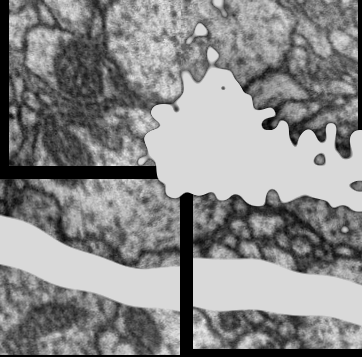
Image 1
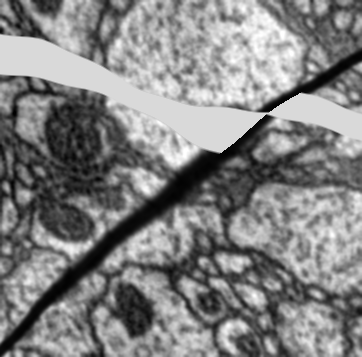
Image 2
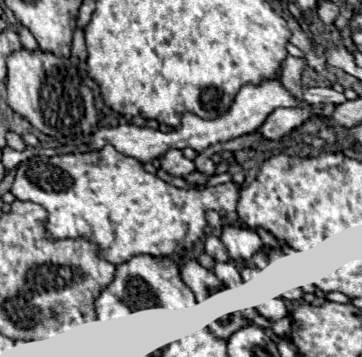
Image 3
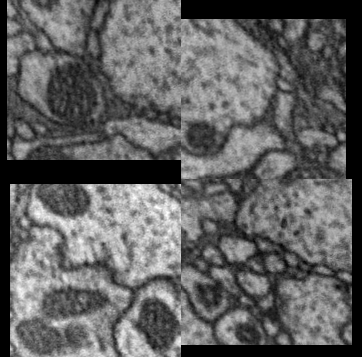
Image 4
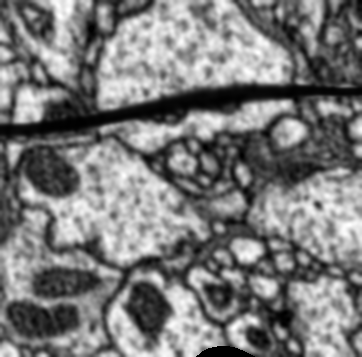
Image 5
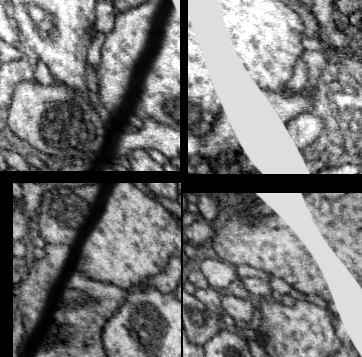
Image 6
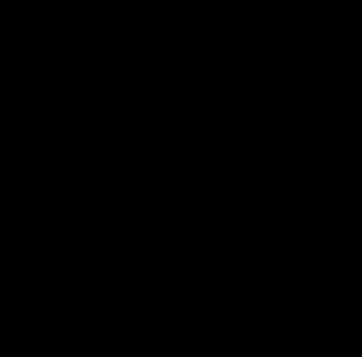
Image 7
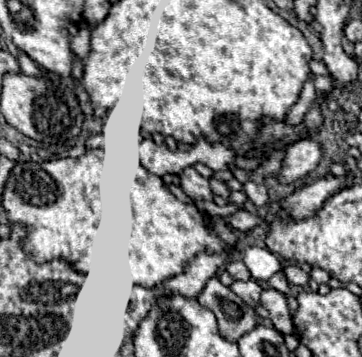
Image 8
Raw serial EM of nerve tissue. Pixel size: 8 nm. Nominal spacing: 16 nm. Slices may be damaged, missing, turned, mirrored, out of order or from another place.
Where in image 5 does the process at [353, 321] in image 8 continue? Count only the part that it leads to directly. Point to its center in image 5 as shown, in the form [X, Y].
[322, 317]

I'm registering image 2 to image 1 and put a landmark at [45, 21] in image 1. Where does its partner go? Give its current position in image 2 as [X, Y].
[35, 87]

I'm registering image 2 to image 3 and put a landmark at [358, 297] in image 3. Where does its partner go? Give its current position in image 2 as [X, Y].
[338, 296]

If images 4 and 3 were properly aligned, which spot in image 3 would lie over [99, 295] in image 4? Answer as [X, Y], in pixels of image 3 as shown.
[81, 269]

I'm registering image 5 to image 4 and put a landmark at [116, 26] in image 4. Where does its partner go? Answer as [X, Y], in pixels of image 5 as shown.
[109, 63]

